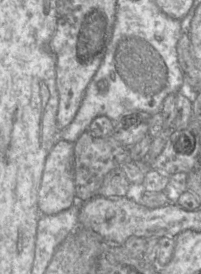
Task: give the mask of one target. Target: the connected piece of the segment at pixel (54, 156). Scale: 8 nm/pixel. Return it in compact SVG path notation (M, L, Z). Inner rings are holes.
M59 138L50 150L38 193L40 214L55 215L76 203L74 144Z

